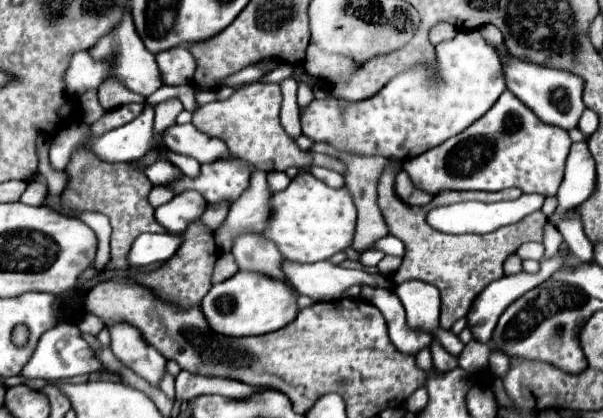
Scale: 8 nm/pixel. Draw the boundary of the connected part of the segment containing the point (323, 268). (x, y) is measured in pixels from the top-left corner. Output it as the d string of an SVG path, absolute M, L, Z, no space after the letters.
M282 261L280 269L288 277L288 281L292 281L294 289L300 295L308 295L314 301L334 301L334 299L338 299L352 285L368 285L368 287L394 289L394 285L388 279L388 275L382 275L382 273L366 273L362 269L344 269L344 267L334 265L330 261L320 261L320 263L312 263L312 265L306 265L306 263L300 265L300 263L292 263L292 261Z

